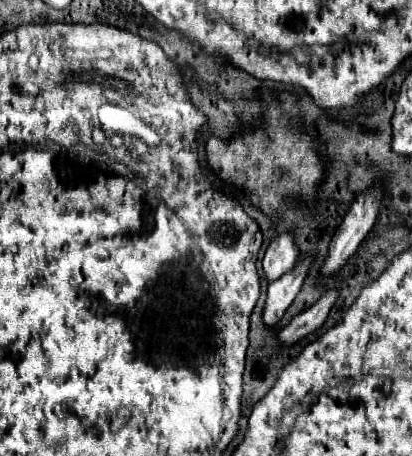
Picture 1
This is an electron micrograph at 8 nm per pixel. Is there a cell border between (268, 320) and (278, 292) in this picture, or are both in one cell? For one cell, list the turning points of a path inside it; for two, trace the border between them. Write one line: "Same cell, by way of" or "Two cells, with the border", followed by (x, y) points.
Same cell, by way of (273, 306)

